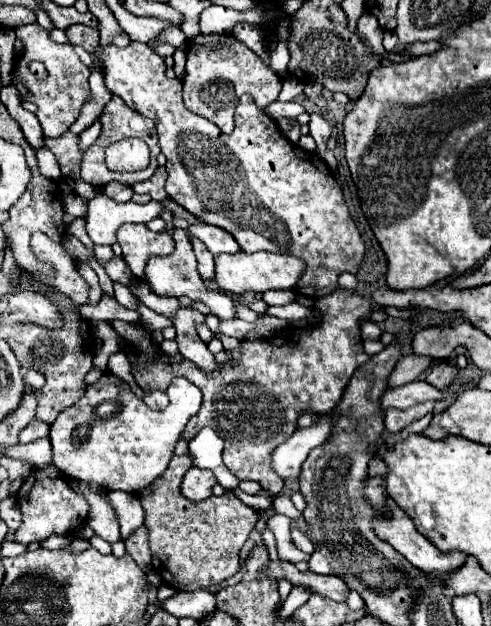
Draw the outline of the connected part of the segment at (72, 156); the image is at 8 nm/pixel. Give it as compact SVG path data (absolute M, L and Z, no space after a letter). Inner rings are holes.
M64 132L60 138L46 138L46 148L56 156L60 170L62 170L62 178L66 180L66 184L74 190L74 194L78 194L84 200L92 200L98 190L92 188L90 184L86 184L84 180L80 180L80 152L78 152L78 136Z

